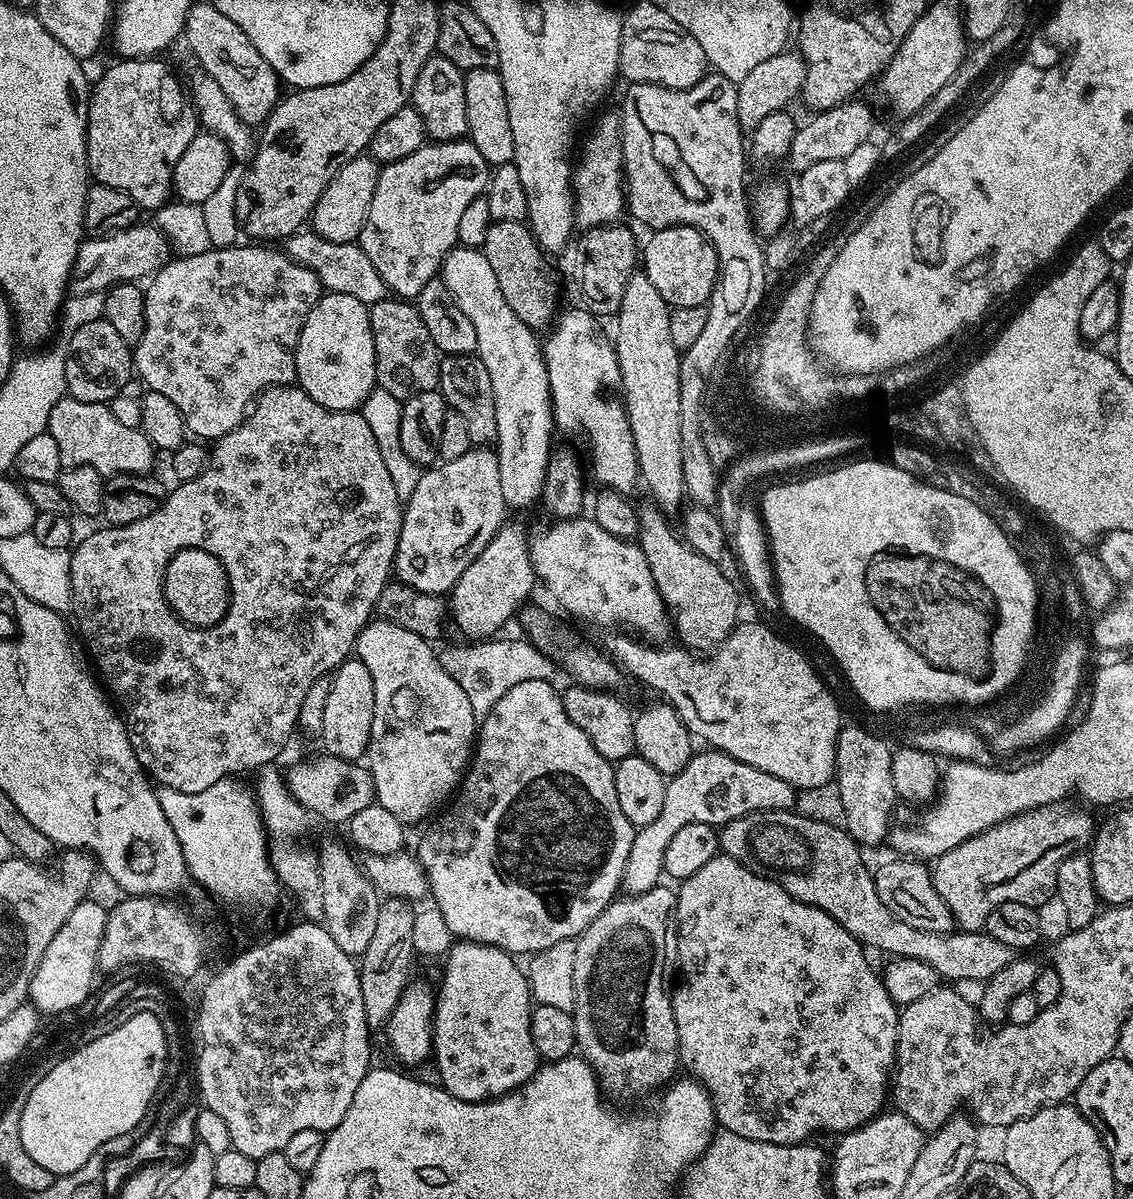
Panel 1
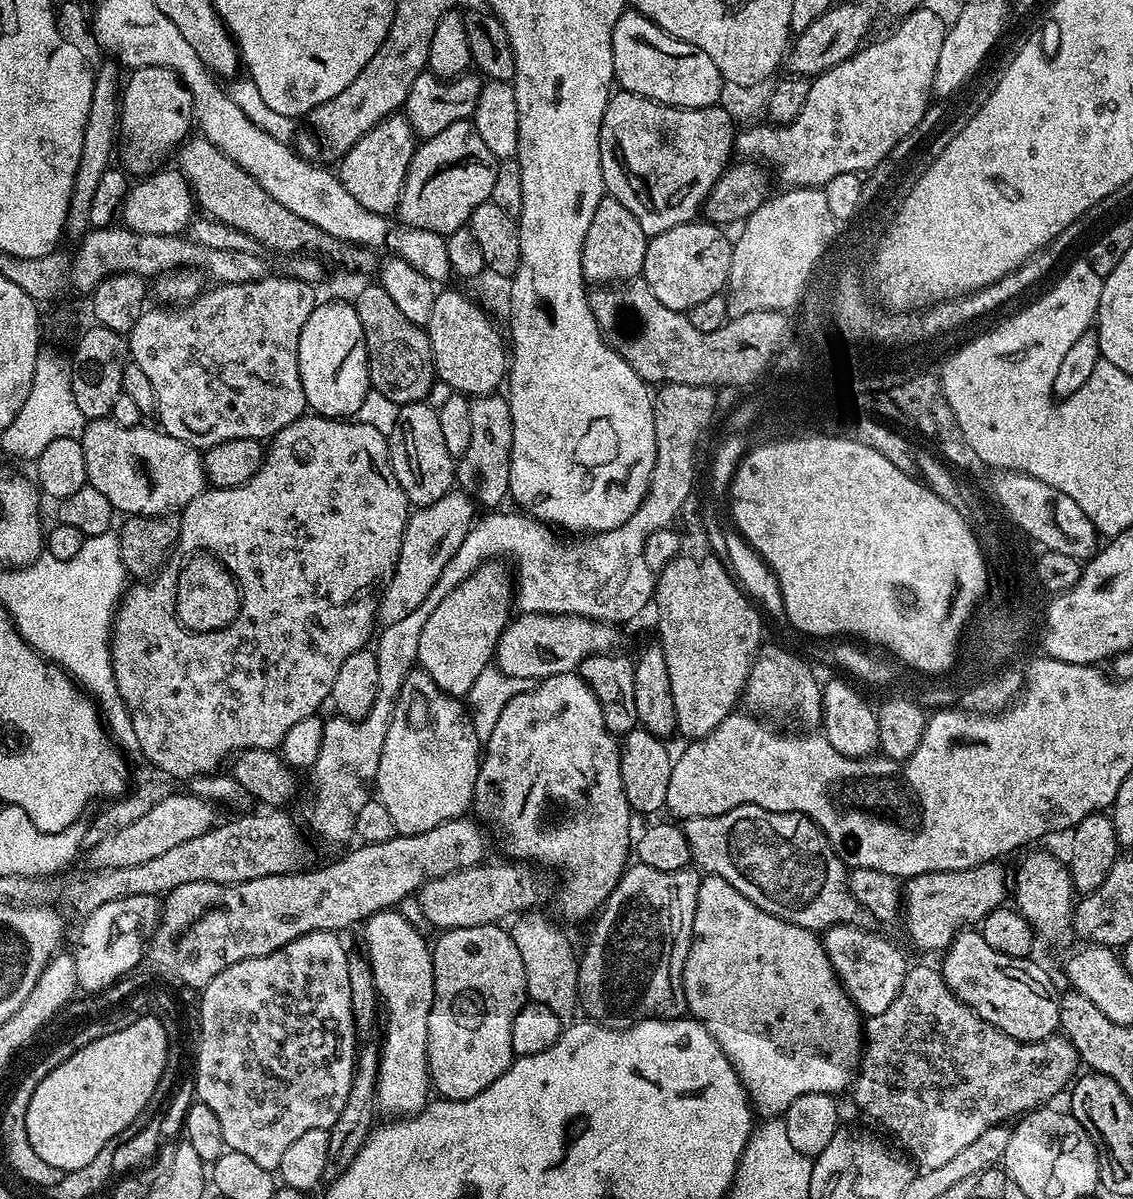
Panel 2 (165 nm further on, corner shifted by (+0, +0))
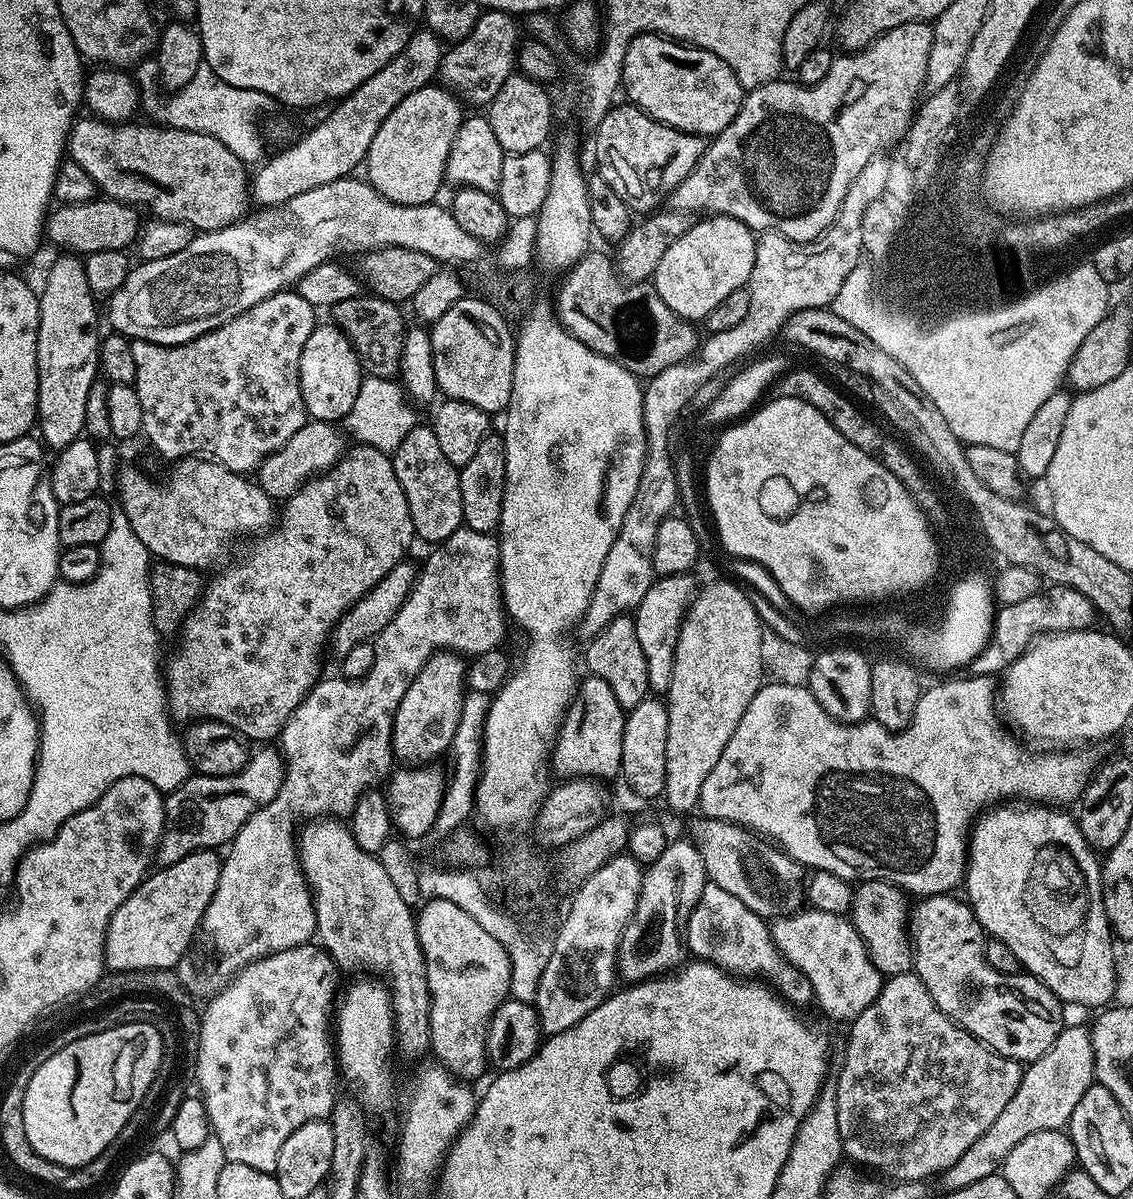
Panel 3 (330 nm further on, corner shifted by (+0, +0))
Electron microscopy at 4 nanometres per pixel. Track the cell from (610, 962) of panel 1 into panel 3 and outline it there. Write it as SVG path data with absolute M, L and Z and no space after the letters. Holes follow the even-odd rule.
M688 838L673 839L666 851L653 864L647 865L638 906L624 928L616 951L616 970L621 981L650 980L685 963L688 919L707 883L709 878L702 854Z

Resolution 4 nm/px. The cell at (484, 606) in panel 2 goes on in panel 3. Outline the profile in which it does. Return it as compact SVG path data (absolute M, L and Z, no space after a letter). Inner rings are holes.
M451 650L433 652L398 702L392 723L393 757L408 766L428 766L435 756L445 755L451 749L454 730L458 730L465 695L465 661Z

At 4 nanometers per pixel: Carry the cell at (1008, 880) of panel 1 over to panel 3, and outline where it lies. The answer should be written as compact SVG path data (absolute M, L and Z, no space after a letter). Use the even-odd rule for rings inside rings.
M865 880L855 889L852 897L850 919L858 930L862 942L866 942L868 953L876 968L884 977L897 976L913 971L912 937L910 935L910 900L904 889L885 880Z

